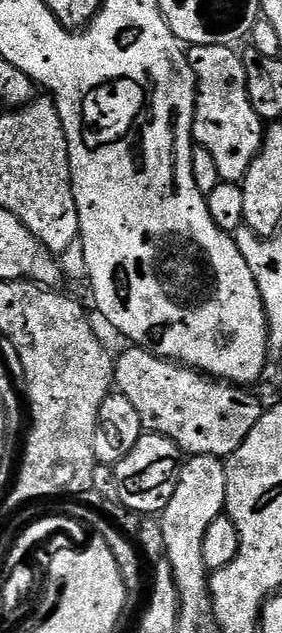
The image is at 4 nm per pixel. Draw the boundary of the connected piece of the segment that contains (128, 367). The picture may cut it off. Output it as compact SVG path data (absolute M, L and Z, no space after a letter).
M130 346L128 350L129 351L123 352L121 356L119 354L116 356L113 369L113 382L120 395L127 397L127 401L131 401L131 405L135 405L135 410L139 412L139 421L141 422L142 428L144 428L148 434L162 435L171 441L175 441L175 445L186 456L210 455L211 457L224 461L235 453L235 449L239 449L239 445L243 445L247 433L251 433L251 429L255 429L255 421L259 421L259 417L263 410L263 403L260 403L260 401L249 392L252 390L246 389L241 385L234 385L219 379L210 378L210 376L203 375L201 372L195 371L193 368L186 367L180 363L174 363L168 359L160 359L158 355L153 355L149 351L144 351L142 347Z

